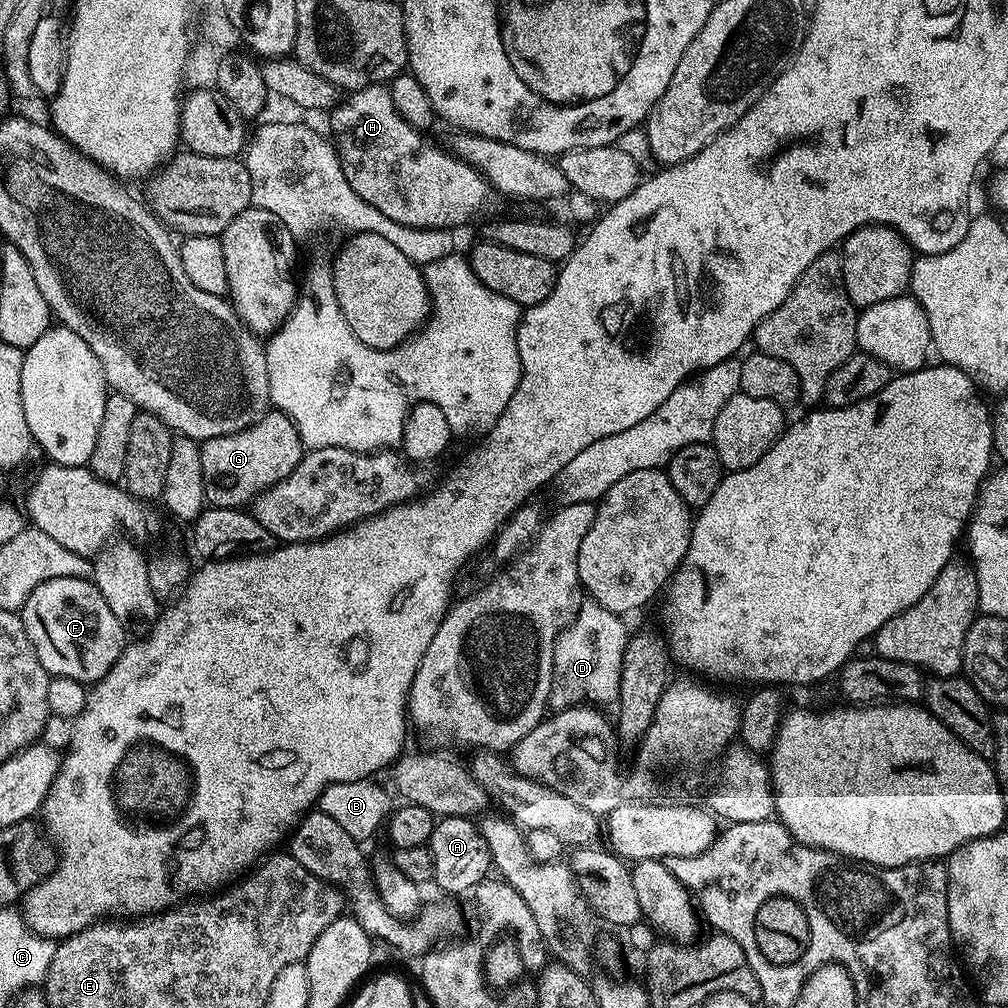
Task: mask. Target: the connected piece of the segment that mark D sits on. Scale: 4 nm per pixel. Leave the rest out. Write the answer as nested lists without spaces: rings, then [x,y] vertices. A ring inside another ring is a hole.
[[[597,607],[596,612],[581,611],[579,617],[572,621],[567,628],[560,629],[556,635],[556,645],[554,646],[554,658],[552,659],[552,689],[548,695],[548,708],[560,700],[560,704],[551,710],[553,713],[561,712],[573,707],[583,696],[589,696],[589,701],[597,705],[615,705],[619,698],[619,687],[622,681],[623,654],[627,648],[630,637],[630,629],[623,624],[621,617],[617,613],[610,612],[602,607]]]

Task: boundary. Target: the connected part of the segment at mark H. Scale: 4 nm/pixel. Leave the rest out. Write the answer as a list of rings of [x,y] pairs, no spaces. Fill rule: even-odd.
[[[367,84],[365,88],[349,91],[331,109],[331,116],[332,132],[336,135],[334,147],[340,158],[342,173],[351,189],[359,198],[365,199],[382,214],[386,214],[387,218],[404,227],[459,230],[463,224],[490,211],[492,203],[498,199],[497,193],[481,172],[459,160],[441,145],[440,149],[438,145],[424,140],[425,133],[421,129],[410,126],[410,122],[402,119],[398,110],[394,110],[394,102],[384,84]]]

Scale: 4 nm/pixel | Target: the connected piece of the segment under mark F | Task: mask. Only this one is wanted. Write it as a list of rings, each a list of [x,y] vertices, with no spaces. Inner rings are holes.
[[[81,576],[42,582],[18,609],[26,634],[49,677],[65,676],[91,686],[105,676],[126,647],[125,625],[114,616],[93,581]]]

